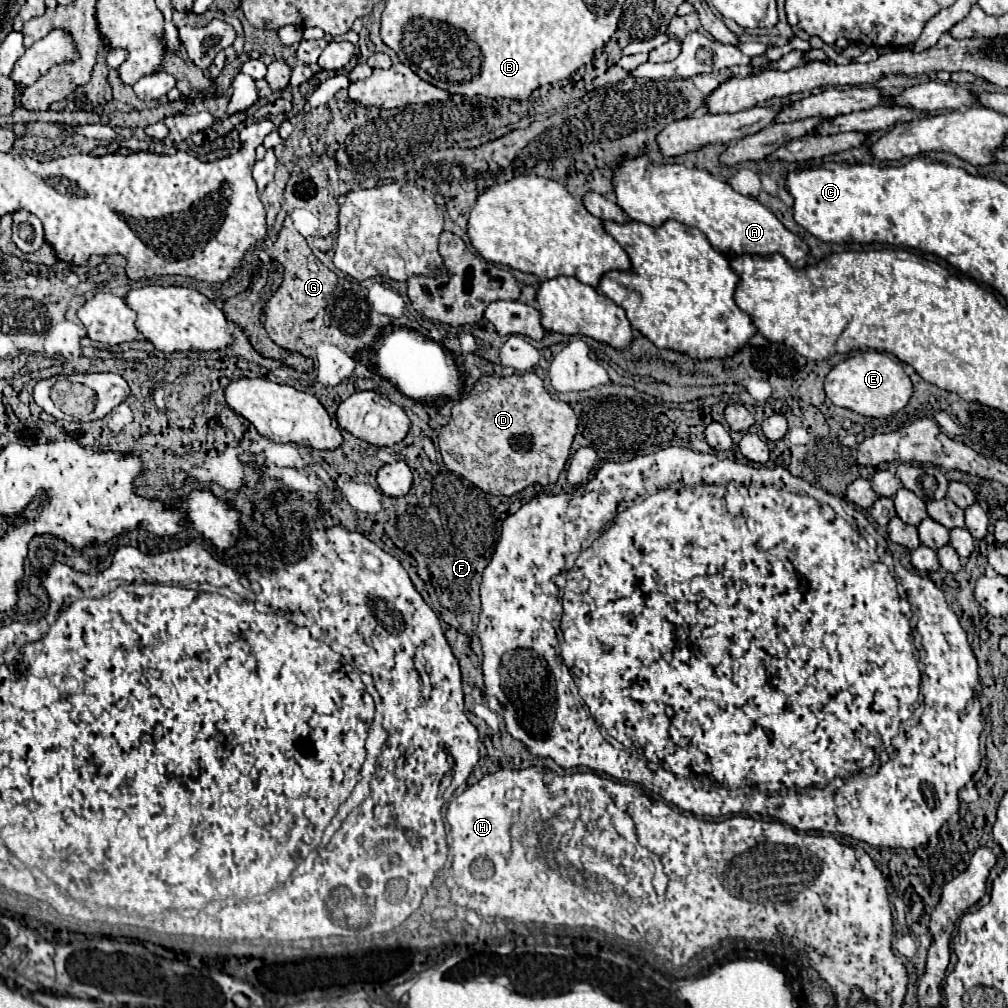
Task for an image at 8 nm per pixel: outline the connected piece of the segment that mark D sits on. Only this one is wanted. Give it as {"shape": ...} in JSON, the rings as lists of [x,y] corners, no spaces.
{"shape":[[[534,371],[510,377],[482,375],[474,383],[470,395],[452,407],[450,421],[438,433],[438,447],[448,471],[468,479],[472,485],[490,495],[514,495],[534,483],[556,483],[558,475],[566,467],[576,427],[578,419],[572,407],[566,401],[552,399]]]}

